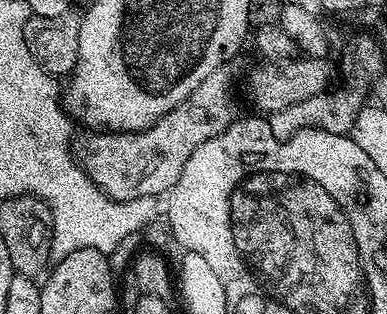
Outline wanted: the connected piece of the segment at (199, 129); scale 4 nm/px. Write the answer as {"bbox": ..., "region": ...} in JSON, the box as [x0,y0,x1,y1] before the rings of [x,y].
{"bbox":[74,71,237,202],"region":[[[224,71],[209,74],[178,107],[162,114],[158,122],[141,132],[92,130],[81,140],[79,137],[74,144],[74,155],[80,167],[112,200],[123,202],[143,196],[160,198],[171,192],[190,154],[234,122],[237,113],[231,100],[232,76]]]}

